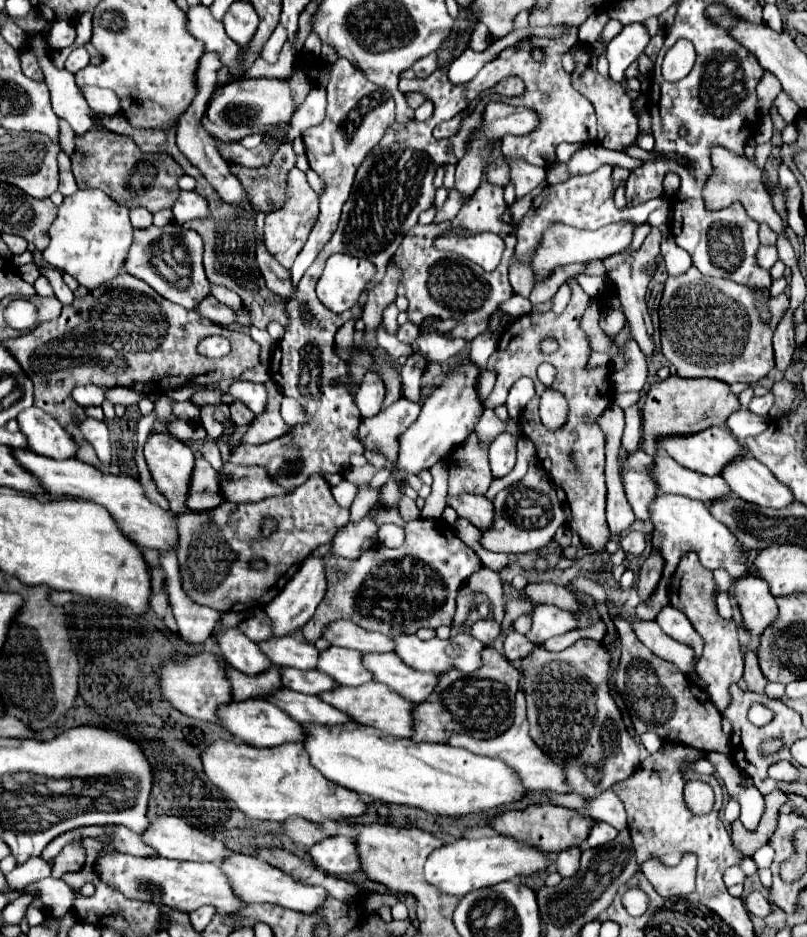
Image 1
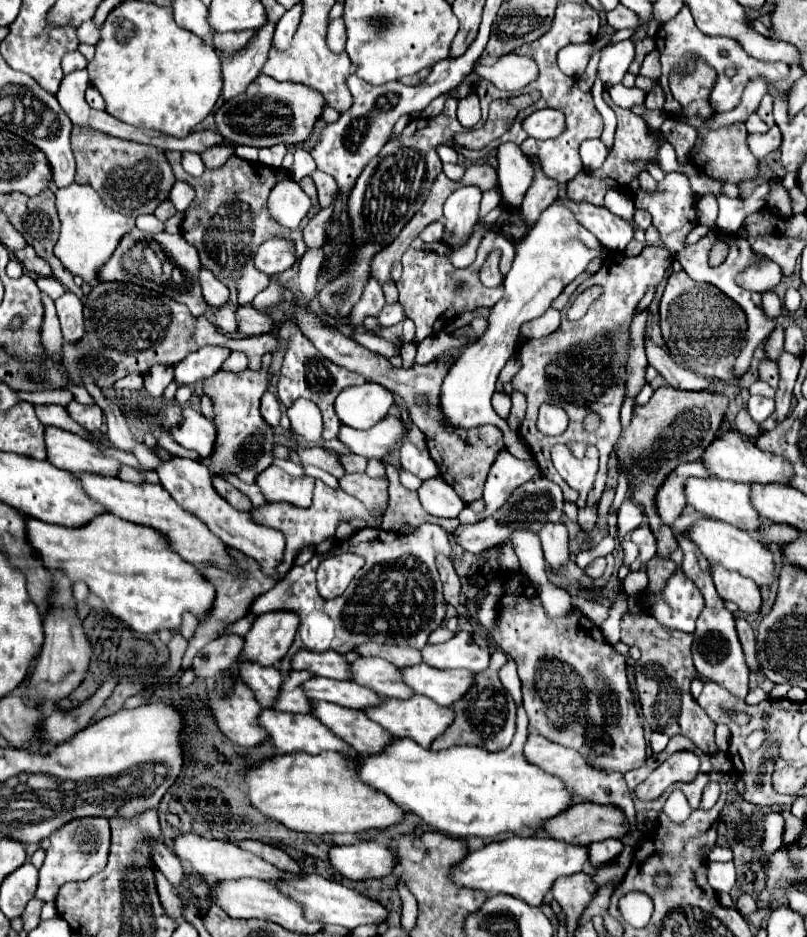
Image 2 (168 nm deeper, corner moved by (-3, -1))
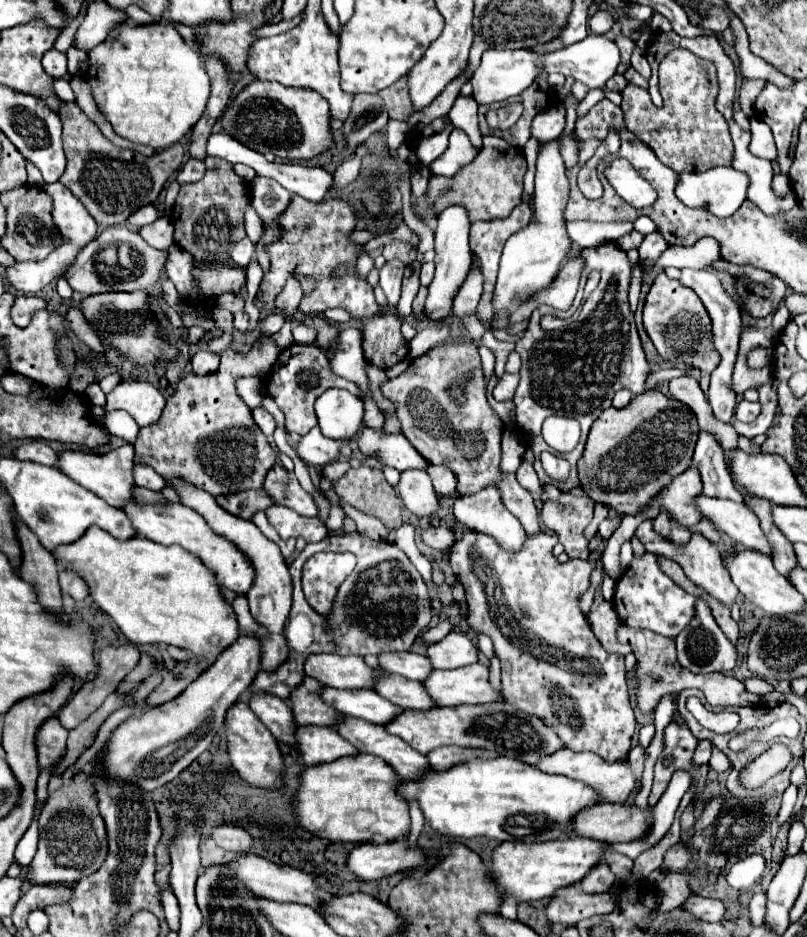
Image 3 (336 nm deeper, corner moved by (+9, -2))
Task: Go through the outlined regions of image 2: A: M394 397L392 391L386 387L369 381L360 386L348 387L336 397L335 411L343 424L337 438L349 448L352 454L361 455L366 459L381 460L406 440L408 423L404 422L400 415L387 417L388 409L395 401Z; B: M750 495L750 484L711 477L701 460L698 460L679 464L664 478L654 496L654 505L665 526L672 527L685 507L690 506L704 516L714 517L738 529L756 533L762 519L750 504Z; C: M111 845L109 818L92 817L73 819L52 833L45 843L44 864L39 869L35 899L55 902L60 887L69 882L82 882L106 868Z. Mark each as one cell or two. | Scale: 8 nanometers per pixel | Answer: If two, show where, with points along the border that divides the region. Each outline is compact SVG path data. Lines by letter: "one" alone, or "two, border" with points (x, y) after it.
A: two, border (386, 416), (365, 429), (355, 429), (352, 426), (343, 425)
B: two, border (708, 476), (690, 475), (684, 481), (682, 492), (687, 505)
C: one

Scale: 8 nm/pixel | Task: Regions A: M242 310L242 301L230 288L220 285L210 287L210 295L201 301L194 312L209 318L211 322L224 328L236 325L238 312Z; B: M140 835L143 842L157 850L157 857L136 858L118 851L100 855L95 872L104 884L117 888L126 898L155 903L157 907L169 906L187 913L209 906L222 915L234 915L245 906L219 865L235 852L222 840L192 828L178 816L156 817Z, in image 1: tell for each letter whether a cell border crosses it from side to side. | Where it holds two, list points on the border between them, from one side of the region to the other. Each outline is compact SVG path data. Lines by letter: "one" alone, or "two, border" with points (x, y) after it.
A: two, border (210, 295), (225, 303), (237, 313)
B: two, border (158, 855), (185, 861), (209, 861), (218, 864)

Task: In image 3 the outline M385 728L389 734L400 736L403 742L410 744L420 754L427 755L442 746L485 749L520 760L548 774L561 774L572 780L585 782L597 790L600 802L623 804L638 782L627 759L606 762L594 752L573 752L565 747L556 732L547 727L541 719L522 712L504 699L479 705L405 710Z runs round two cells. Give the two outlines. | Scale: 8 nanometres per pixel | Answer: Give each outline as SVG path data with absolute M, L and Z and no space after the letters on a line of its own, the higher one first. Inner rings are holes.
M501 699L498 702L435 707L430 710L405 710L385 726L389 734L400 736L420 754L442 746L457 746L470 749L485 749L498 755L510 757L537 767L543 756L554 754L565 748L556 732L547 727L537 716L522 712L519 708Z
M562 748L560 751L543 756L537 764L537 768L548 774L561 774L572 780L585 782L588 786L592 786L597 790L599 801L623 804L630 796L630 792L636 788L636 776L632 773L630 762L627 759L617 762L606 762L594 752L573 752L568 748Z

